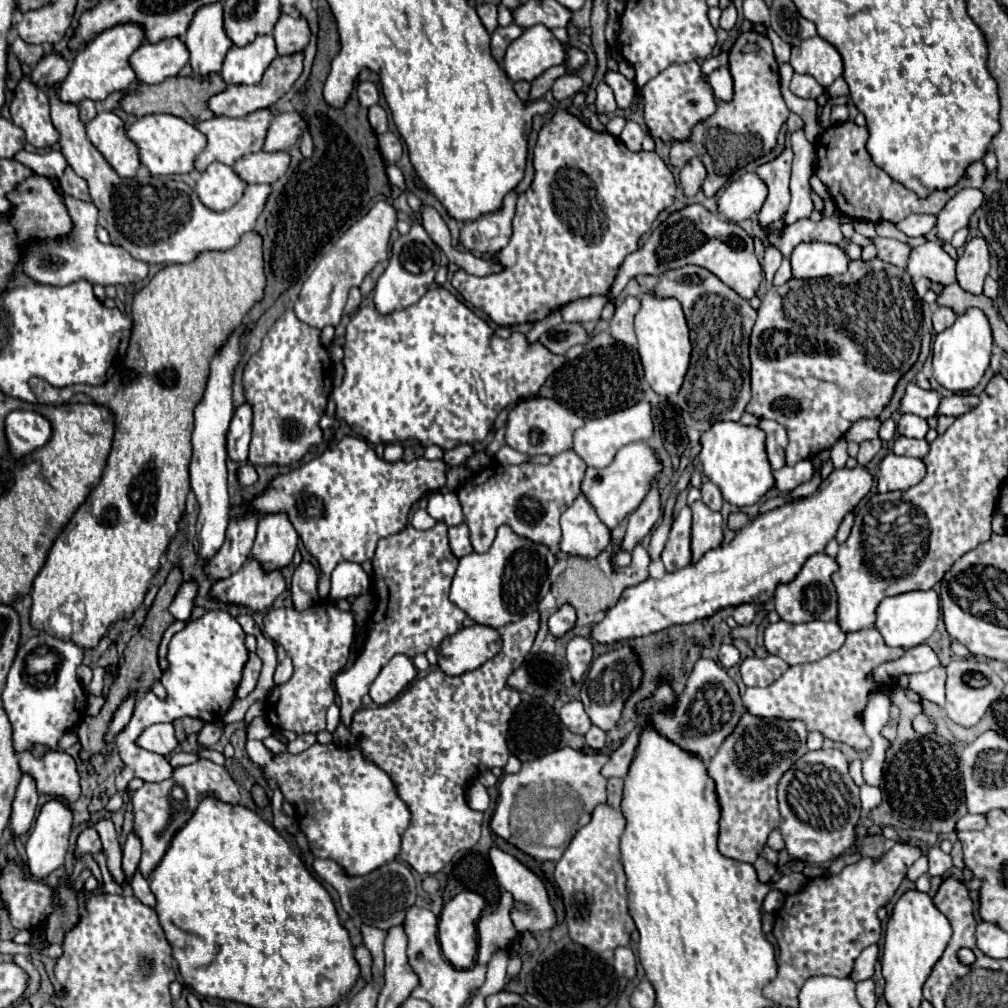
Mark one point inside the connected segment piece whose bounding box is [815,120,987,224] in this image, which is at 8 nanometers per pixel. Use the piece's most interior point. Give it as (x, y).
(860, 190)

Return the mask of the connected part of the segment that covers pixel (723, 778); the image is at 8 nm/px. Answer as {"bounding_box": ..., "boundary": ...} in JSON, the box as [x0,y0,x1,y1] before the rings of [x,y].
{"bounding_box":[707,712,807,864],"boundary":[[[749,712],[741,718],[731,736],[725,738],[707,772],[715,782],[721,810],[719,852],[727,858],[753,864],[773,828],[779,826],[777,780],[807,752],[807,728],[801,720],[757,718]]]}

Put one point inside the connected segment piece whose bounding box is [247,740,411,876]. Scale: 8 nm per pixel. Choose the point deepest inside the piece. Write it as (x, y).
(349, 809)

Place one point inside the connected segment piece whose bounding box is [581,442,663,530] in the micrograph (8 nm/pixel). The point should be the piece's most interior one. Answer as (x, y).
(616, 490)

